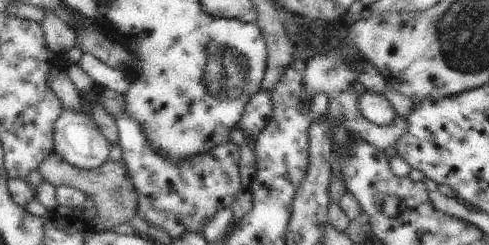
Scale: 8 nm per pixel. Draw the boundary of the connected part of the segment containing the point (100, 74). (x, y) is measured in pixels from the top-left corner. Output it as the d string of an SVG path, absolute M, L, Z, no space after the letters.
M83 53L78 64L92 78L95 85L102 90L107 88L124 95L128 91L128 87L130 87L131 81L128 79L128 75L124 75L122 71L105 65L90 53Z

